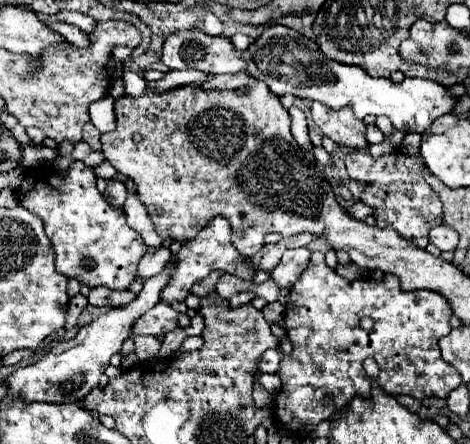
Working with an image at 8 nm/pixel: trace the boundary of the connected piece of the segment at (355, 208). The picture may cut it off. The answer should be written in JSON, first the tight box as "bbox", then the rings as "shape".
{"bbox":[346,202,372,220],"shape":[[[354,202],[346,212],[348,212],[354,220],[364,220],[366,216],[372,214],[372,208],[366,206],[366,204],[362,204],[362,202]]]}

